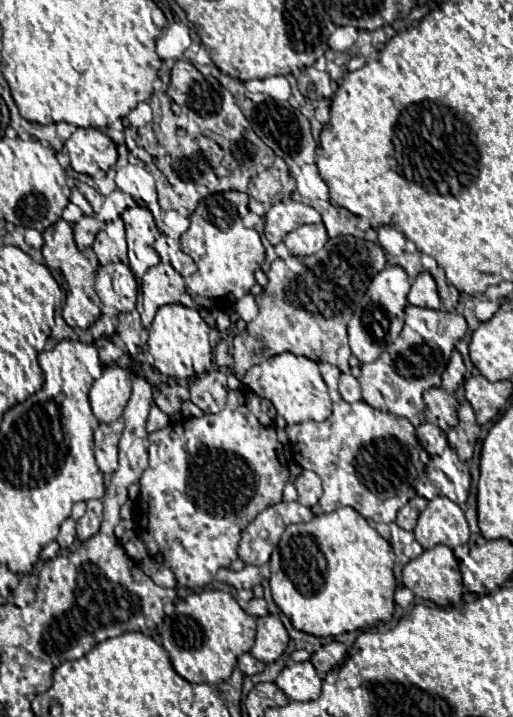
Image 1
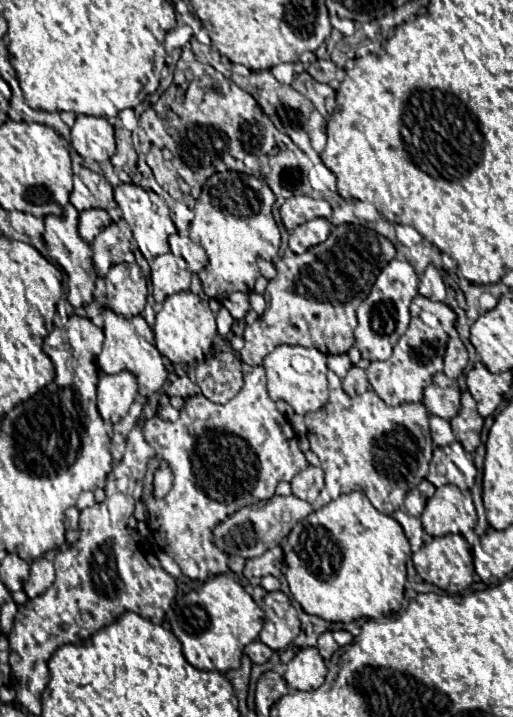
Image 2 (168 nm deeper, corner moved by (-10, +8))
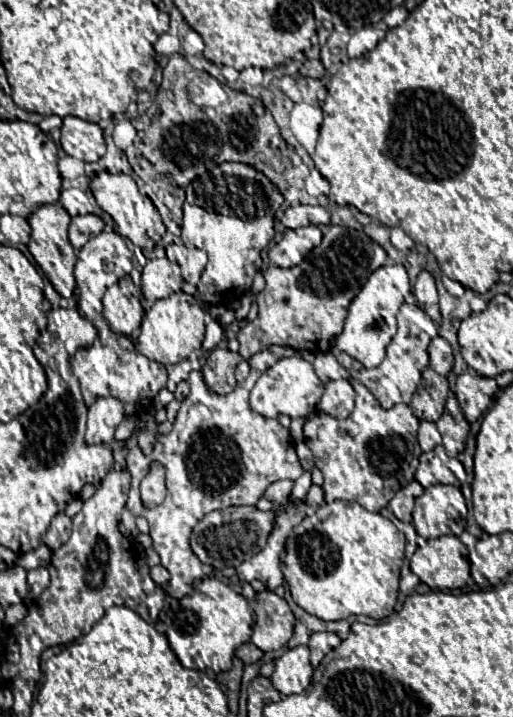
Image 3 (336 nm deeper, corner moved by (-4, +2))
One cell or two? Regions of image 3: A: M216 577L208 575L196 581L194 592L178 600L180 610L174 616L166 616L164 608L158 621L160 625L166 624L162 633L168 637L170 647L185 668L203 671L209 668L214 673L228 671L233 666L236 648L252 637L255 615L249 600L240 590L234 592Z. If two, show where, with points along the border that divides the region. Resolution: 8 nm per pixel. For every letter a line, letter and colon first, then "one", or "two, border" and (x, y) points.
A: one

